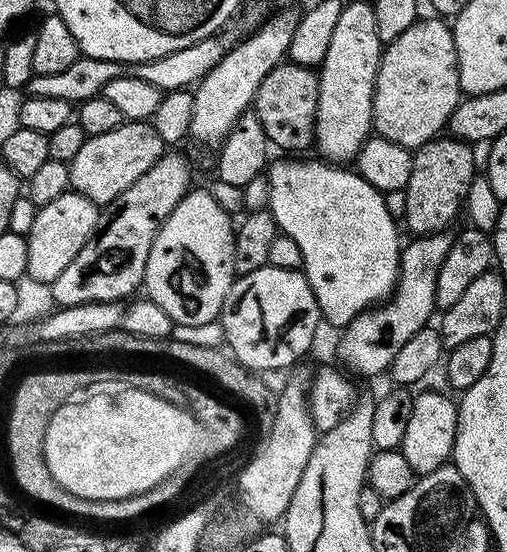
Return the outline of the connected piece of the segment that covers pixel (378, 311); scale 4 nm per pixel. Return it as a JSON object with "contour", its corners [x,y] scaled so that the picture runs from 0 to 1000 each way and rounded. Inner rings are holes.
{"contour":[[[886,422],[834,424],[807,433],[811,438],[791,447],[785,462],[785,511],[777,529],[759,547],[730,556],[716,569],[704,569],[673,600],[667,641],[682,656],[698,661],[698,670],[718,681],[759,679],[769,668],[781,638],[821,609],[860,569],[860,500],[868,500],[868,478],[884,464],[892,437]]]}

